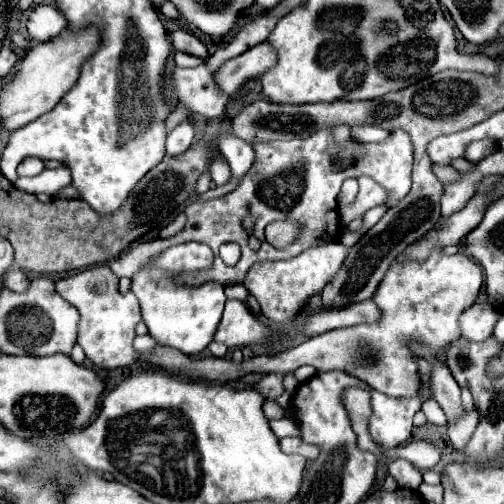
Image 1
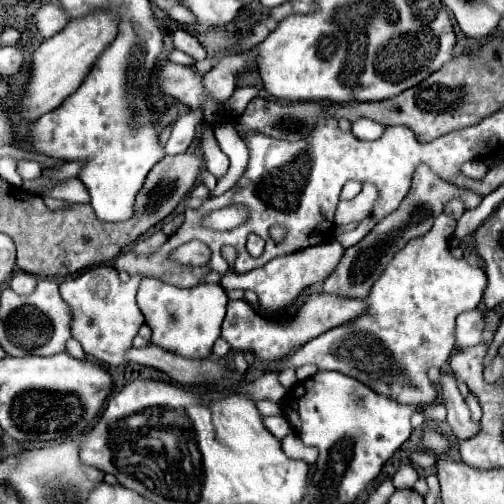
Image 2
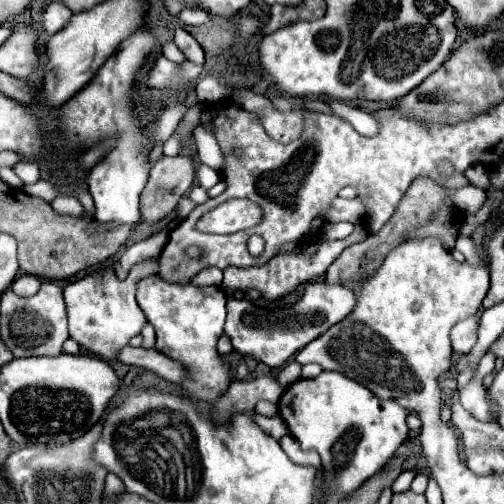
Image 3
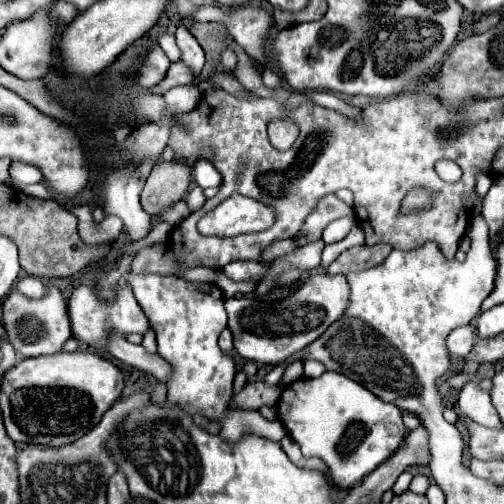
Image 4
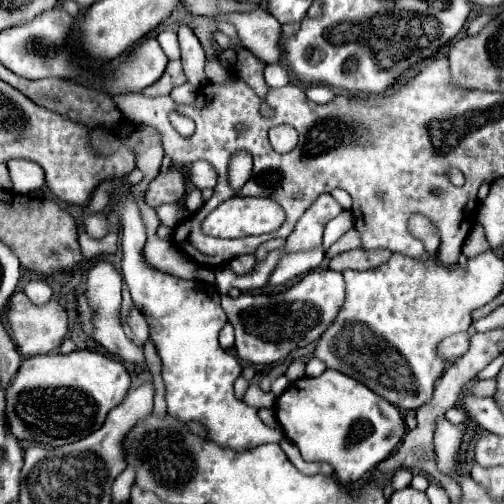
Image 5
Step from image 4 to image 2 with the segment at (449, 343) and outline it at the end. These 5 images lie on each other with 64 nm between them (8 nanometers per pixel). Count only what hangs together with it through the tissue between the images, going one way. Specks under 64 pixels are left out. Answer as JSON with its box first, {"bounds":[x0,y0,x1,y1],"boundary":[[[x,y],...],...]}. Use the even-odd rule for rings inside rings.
{"bounds":[456,308,484,348],"boundary":[[[478,308],[472,312],[464,312],[456,320],[456,348],[470,348],[482,342],[484,328],[484,312]]]}

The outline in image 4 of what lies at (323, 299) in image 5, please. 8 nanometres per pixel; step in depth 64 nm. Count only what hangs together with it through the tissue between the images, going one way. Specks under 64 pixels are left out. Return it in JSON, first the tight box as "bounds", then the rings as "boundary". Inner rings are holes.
{"bounds":[224,272,350,364],"boundary":[[[326,272],[312,274],[294,294],[278,302],[262,302],[258,298],[228,298],[224,308],[228,312],[228,328],[234,336],[234,348],[244,360],[256,364],[282,364],[290,354],[312,344],[332,322],[346,310],[350,288],[344,276],[328,276]]]}

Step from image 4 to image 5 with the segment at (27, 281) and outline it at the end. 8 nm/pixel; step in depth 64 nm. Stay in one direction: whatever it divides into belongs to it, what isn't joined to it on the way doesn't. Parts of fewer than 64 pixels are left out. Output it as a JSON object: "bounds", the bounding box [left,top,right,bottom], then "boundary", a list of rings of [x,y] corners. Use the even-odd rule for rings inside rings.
{"bounds":[24,280,52,304],"boundary":[[[34,280],[34,282],[28,282],[26,288],[24,288],[26,296],[34,302],[34,304],[46,304],[50,298],[52,298],[52,288],[40,280]]]}

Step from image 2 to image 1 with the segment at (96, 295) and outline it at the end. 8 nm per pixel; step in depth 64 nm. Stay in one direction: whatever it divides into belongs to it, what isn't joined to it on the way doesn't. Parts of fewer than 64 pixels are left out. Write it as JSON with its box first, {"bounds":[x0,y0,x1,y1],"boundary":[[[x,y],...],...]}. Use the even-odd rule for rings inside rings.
{"bounds":[56,266,142,368],"boundary":[[[92,266],[84,272],[78,272],[68,278],[56,280],[58,294],[68,300],[80,312],[78,324],[78,344],[84,348],[86,358],[92,360],[98,368],[120,368],[134,362],[134,328],[142,320],[140,306],[132,290],[120,294],[118,278],[108,266]]]}

